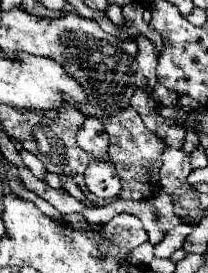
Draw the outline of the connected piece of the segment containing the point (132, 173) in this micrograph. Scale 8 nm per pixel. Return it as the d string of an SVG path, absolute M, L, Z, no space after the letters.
M126 106L122 112L103 118L103 125L110 136L109 159L114 165L120 178L121 188L118 198L126 200L148 200L160 190L160 166L162 166L162 152L166 150L164 140L150 132L142 118L136 114L132 106Z

